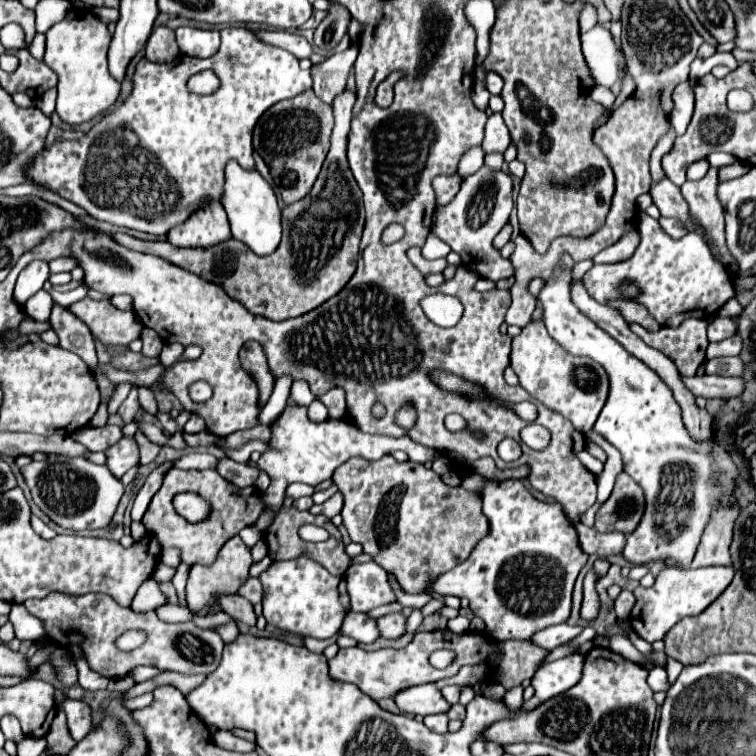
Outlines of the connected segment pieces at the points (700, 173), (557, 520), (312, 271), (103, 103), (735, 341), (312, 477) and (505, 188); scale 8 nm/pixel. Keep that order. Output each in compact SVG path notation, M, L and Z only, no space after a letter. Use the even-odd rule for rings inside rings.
M700 159L700 161L696 161L696 163L692 163L692 165L688 167L688 179L690 179L690 181L698 181L698 179L702 179L702 177L706 175L708 169L710 169L708 161L706 161L706 159Z
M518 479L488 481L482 491L482 503L484 515L490 523L488 537L480 541L480 547L476 547L472 555L460 563L460 567L440 575L434 583L434 591L440 595L468 597L472 613L486 623L486 631L498 641L530 639L540 629L564 623L570 615L574 581L586 565L588 555L580 549L576 529L564 515L562 507L556 507L556 503L538 501Z
M344 91L334 99L332 107L336 125L332 131L328 157L312 191L302 201L282 209L282 243L272 255L258 257L236 239L228 239L208 249L178 249L168 241L142 241L126 233L108 235L122 247L162 257L186 271L204 277L206 281L220 285L232 299L240 301L256 315L284 321L316 309L348 283L356 271L356 259L360 251L358 245L364 229L364 201L346 157L354 101L356 95L350 91Z
M70 9L66 17L46 31L44 63L58 75L58 99L56 113L68 125L80 125L92 121L96 115L108 111L118 95L120 85L108 73L108 47L112 35L108 27L96 19L88 9Z
M734 335L734 337L728 337L724 341L710 343L708 351L706 351L706 357L714 359L714 357L724 357L724 355L738 355L740 347L742 347L742 341L740 341L738 335Z
M288 401L288 407L284 409L284 413L272 425L272 447L274 447L272 451L262 453L262 457L258 459L258 467L262 471L266 471L272 479L270 487L262 495L264 513L260 515L260 519L256 523L256 529L260 533L264 533L266 527L270 527L272 517L276 517L276 511L282 507L286 487L294 481L316 487L322 481L332 479L334 469L338 465L342 465L344 461L348 461L352 457L362 457L362 459L374 461L374 459L384 457L392 449L406 451L408 457L412 461L418 461L418 463L434 461L438 457L438 453L430 451L428 447L422 447L422 445L410 441L408 435L404 435L400 439L382 437L382 435L368 435L368 433L362 433L356 425L352 425L344 419L340 419L340 421L328 419L328 421L322 421L322 423L312 423L306 415L306 407L296 407L292 401Z
M482 167L462 181L458 195L448 205L436 209L432 231L436 237L448 243L454 253L464 257L462 265L466 269L492 281L508 279L514 277L516 267L510 259L504 259L500 255L500 249L496 249L492 241L498 231L508 223L512 207L512 179L502 171L490 171L488 167Z

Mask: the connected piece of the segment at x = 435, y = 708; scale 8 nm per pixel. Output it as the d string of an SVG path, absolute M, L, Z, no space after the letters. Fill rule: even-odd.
M416 685L400 691L394 697L400 711L410 715L432 715L432 713L448 713L450 703L442 697L440 689L436 685Z

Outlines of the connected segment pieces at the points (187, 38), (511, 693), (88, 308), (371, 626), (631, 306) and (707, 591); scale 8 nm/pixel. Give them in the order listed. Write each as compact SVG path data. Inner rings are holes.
M178 27L176 41L184 55L212 57L220 47L220 33L202 31L202 29L194 29L194 27Z
M512 687L512 689L508 689L506 691L506 695L504 695L504 703L510 707L510 709L516 709L516 707L520 707L522 705L522 687Z
M84 297L68 307L82 319L102 345L130 345L140 337L142 321L134 311L120 311L110 301Z
M352 611L346 615L340 633L356 639L358 643L372 643L374 639L380 637L376 619L370 619L366 613L352 613Z
M612 301L612 307L616 307L628 323L640 323L648 331L658 331L660 329L660 325L638 303L632 303L632 301Z
M664 567L650 589L644 587L634 589L636 605L632 607L630 613L630 625L642 639L650 643L660 641L680 619L700 615L710 603L714 603L720 597L720 593L730 585L732 577L734 577L732 567L702 567L702 569Z

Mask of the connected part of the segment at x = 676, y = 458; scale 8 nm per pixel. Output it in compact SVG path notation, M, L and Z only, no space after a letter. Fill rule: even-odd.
M564 255L562 267L546 281L538 299L544 305L544 323L550 337L570 355L600 363L610 381L608 399L594 429L622 453L624 471L644 489L646 497L644 515L636 531L628 535L622 557L632 565L674 559L678 565L688 567L712 511L728 507L732 497L740 501L736 463L732 463L728 451L720 447L718 429L712 429L710 439L696 441L686 429L680 405L674 401L668 385L664 385L646 363L628 355L606 331L600 331L592 319L576 311L570 299L572 265L574 261Z

